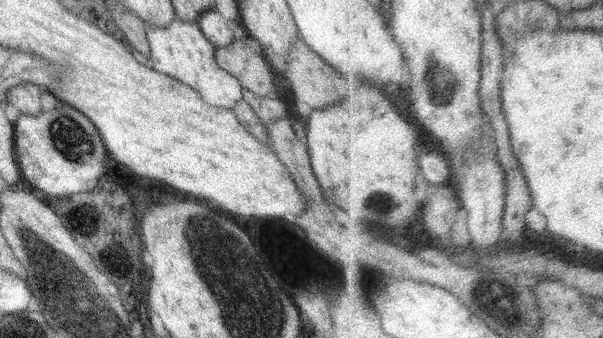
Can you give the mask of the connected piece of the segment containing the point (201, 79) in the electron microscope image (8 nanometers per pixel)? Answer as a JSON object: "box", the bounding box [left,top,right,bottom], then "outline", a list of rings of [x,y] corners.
{"box":[146,17,243,110],"outline":[[[175,17],[171,24],[163,28],[146,26],[146,35],[150,47],[150,66],[154,71],[195,89],[206,103],[220,109],[232,110],[242,99],[243,88],[240,82],[217,65],[214,56],[216,47],[201,32],[197,21],[185,22]]]}

